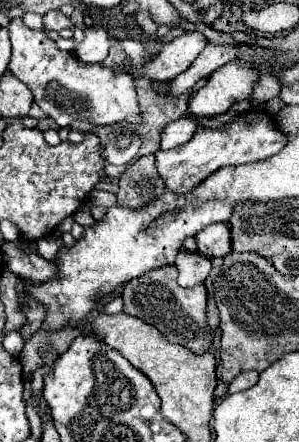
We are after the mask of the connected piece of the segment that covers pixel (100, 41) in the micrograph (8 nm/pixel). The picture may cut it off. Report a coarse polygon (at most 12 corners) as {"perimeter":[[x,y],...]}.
{"perimeter":[[90,28],[74,50],[84,62],[102,62],[108,56],[108,34]]}

